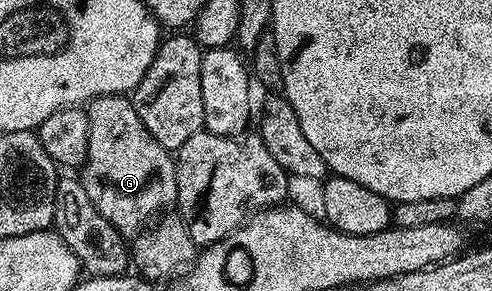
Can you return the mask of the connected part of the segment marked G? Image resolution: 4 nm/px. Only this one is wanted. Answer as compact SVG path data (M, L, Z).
M128 95L100 96L98 100L89 101L87 111L89 141L87 142L87 158L79 172L81 185L83 190L87 190L87 198L95 202L95 210L99 210L99 214L103 214L103 218L107 218L111 226L115 226L117 231L126 238L136 237L158 213L172 209L176 205L177 166L174 157L170 149L164 148L162 144L155 142L155 138L151 138L147 126L143 126L132 99Z

